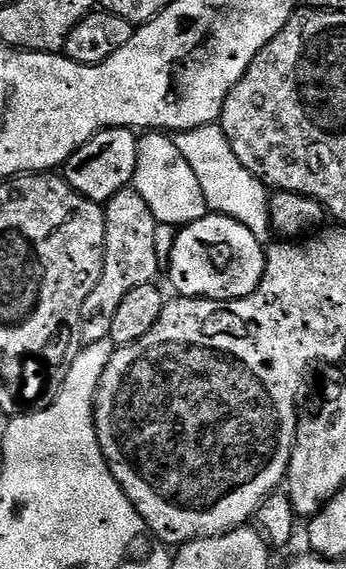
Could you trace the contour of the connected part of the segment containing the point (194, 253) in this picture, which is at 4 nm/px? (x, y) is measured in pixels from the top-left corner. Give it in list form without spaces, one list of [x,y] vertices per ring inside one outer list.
[[[206,213],[200,219],[192,218],[186,227],[178,228],[171,254],[171,262],[166,264],[165,275],[171,278],[171,287],[176,296],[185,299],[244,299],[253,294],[263,279],[265,269],[264,244],[253,237],[249,229],[229,216]]]

